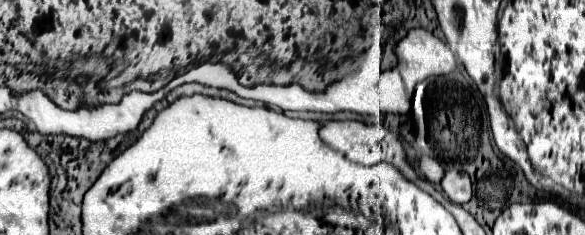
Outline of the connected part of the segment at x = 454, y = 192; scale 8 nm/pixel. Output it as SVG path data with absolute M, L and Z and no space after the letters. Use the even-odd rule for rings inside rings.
M447 170L439 182L439 188L451 202L465 204L471 200L471 180L465 172Z

